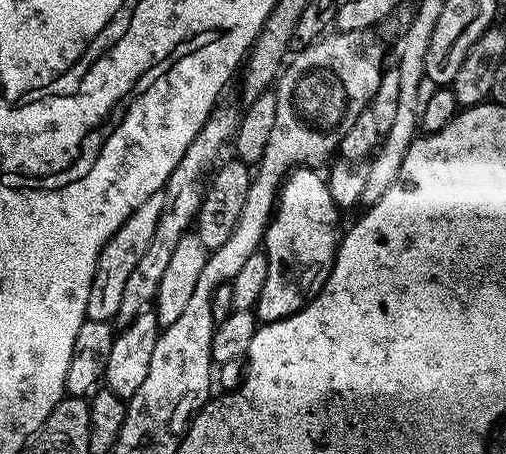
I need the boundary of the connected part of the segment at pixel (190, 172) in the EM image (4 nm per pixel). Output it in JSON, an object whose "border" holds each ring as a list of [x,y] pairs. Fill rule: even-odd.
{"border":[[[216,105],[215,109],[211,111],[201,132],[197,132],[193,144],[189,144],[189,148],[185,148],[185,156],[181,156],[177,168],[173,168],[169,180],[163,186],[161,192],[165,196],[165,208],[161,208],[161,217],[157,219],[157,228],[153,231],[153,241],[150,242],[149,249],[141,255],[141,261],[133,267],[133,273],[129,275],[127,283],[125,283],[121,295],[121,308],[117,308],[117,316],[113,319],[116,327],[128,326],[138,314],[148,313],[149,307],[157,296],[157,288],[161,288],[165,267],[168,266],[177,244],[194,227],[195,217],[201,208],[203,199],[205,175],[212,169],[211,164],[215,157],[222,152],[223,145],[226,142],[228,145],[234,139],[239,127],[240,109],[223,105]]]}

